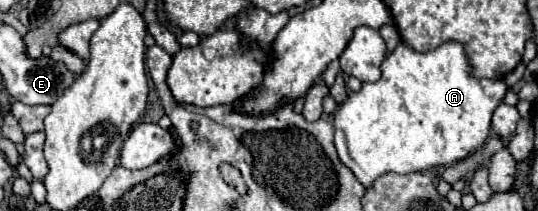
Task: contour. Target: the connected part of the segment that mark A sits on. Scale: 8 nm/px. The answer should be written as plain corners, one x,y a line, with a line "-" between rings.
399,41
395,51
385,57
381,71
383,75
379,81
363,83
361,91
349,93
335,115
335,147
339,159
353,171
363,187
371,187
379,175
389,171
403,175
465,159
487,141
493,111
507,93
507,83
503,79
479,79
473,75
475,69
469,63
465,45
459,41
445,41
427,53
417,53

